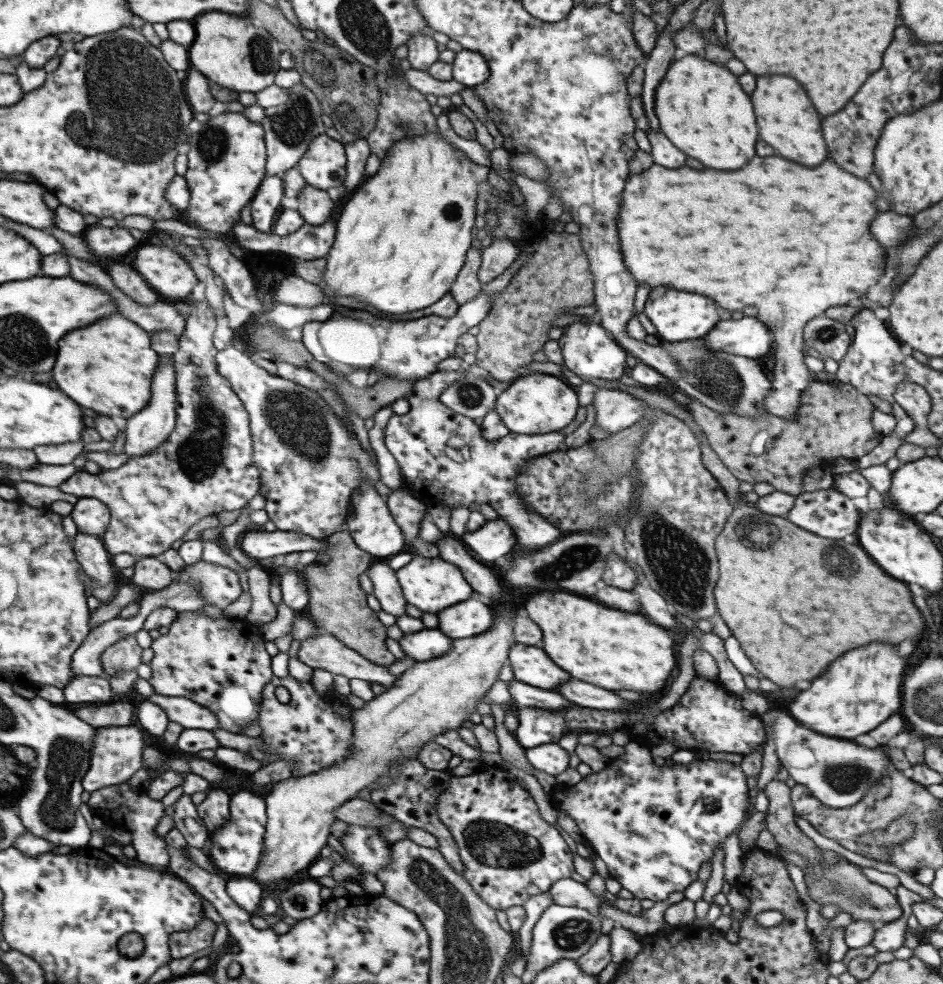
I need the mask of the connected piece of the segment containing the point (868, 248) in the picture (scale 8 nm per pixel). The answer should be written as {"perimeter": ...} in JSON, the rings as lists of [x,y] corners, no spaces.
{"perimeter":[[[753,156],[745,164],[745,168],[739,168],[735,172],[717,172],[717,170],[697,172],[687,166],[673,170],[673,168],[663,168],[663,166],[653,164],[651,168],[643,170],[639,174],[627,176],[625,188],[621,194],[621,210],[617,214],[617,236],[619,236],[619,244],[621,244],[623,264],[629,270],[635,284],[647,284],[649,288],[655,288],[655,286],[671,288],[673,286],[683,292],[697,292],[701,296],[709,296],[723,310],[741,312],[745,316],[753,316],[760,320],[772,334],[774,345],[772,355],[775,359],[772,370],[773,388],[779,390],[779,388],[791,386],[795,390],[803,390],[813,381],[809,377],[809,370],[803,363],[802,330],[805,323],[823,314],[829,306],[841,306],[853,298],[859,298],[859,294],[863,294],[869,286],[873,286],[877,282],[879,274],[883,274],[883,252],[879,250],[879,244],[869,234],[869,220],[873,220],[873,216],[875,216],[873,198],[875,198],[875,192],[869,188],[867,182],[857,180],[855,176],[849,176],[847,172],[839,170],[835,164],[829,164],[829,162],[821,162],[819,166],[815,166],[811,170],[811,168],[805,168],[799,164],[791,164],[789,160],[783,160],[777,156],[767,156],[767,158]]]}

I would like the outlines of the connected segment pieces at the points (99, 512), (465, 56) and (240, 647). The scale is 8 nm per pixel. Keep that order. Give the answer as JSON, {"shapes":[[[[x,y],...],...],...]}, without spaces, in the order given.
{"shapes":[[[[77,497],[72,504],[69,516],[81,534],[101,537],[109,524],[109,512],[106,506],[97,499]]],[[[461,51],[454,54],[452,67],[452,79],[461,83],[464,87],[474,87],[485,83],[489,76],[487,62],[476,52]]],[[[198,610],[179,612],[168,626],[167,633],[153,639],[150,648],[153,651],[153,658],[148,664],[151,668],[151,676],[147,682],[155,694],[181,696],[204,706],[215,715],[220,728],[233,734],[240,734],[242,728],[258,722],[261,691],[270,681],[272,670],[270,657],[265,652],[260,632],[247,620],[235,624],[225,616],[221,619],[205,617]]]]}

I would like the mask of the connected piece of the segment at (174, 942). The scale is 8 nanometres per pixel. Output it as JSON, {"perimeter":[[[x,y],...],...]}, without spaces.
{"perimeter":[[[203,917],[196,926],[188,931],[172,932],[168,936],[168,952],[173,958],[183,958],[210,946],[216,924]]]}

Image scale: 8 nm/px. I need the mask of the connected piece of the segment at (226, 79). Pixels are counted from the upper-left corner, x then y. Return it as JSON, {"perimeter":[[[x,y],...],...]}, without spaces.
{"perimeter":[[[207,11],[193,25],[195,38],[187,48],[187,54],[191,68],[196,72],[238,94],[257,93],[273,84],[275,73],[280,70],[278,59],[284,45],[274,40],[249,16]]]}

